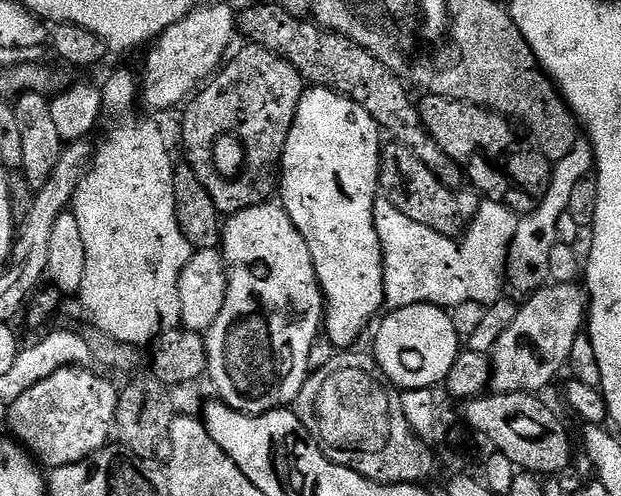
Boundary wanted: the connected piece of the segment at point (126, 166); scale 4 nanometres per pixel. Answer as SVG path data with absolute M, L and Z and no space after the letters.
M130 115L107 133L102 144L97 144L90 170L74 194L72 213L80 224L86 254L84 281L77 298L82 299L83 309L90 314L89 322L117 341L150 345L162 332L175 330L182 322L180 273L188 265L192 248L177 225L173 195L175 168L161 129L150 119Z

